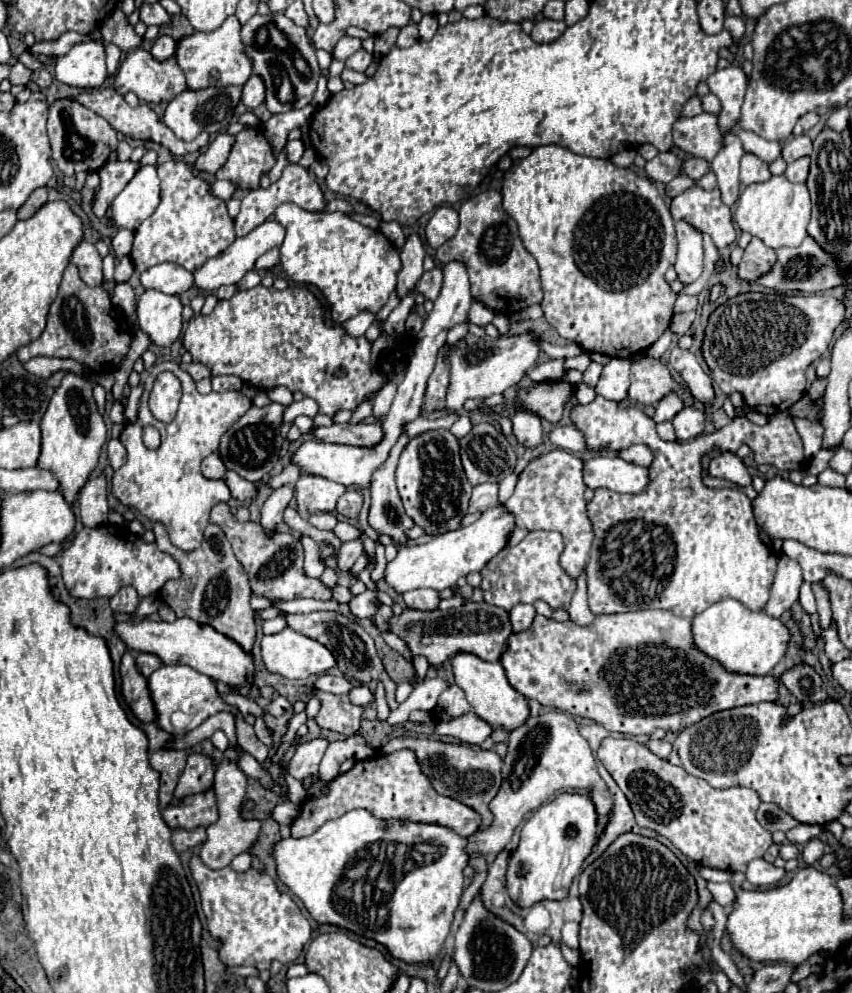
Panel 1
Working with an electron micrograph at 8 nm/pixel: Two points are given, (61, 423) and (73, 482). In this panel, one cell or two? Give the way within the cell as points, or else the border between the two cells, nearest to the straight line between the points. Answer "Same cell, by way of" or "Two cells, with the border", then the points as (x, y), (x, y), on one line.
Same cell, by way of (62, 453)

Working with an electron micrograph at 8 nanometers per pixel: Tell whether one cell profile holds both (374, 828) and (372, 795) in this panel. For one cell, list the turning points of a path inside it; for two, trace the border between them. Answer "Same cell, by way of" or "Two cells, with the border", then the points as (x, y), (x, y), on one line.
Two cells, with the border (320, 829), (324, 823), (332, 819), (338, 819), (338, 817), (342, 817), (342, 815), (354, 809), (367, 809), (378, 819), (429, 824)

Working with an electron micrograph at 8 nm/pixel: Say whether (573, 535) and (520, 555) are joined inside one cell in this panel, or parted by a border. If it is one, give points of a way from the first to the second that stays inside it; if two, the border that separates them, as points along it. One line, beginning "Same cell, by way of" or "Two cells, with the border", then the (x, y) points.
Two cells, with the border (529, 532), (539, 530), (557, 531), (562, 536), (564, 550), (560, 555), (559, 562), (562, 569), (572, 579), (576, 580)

